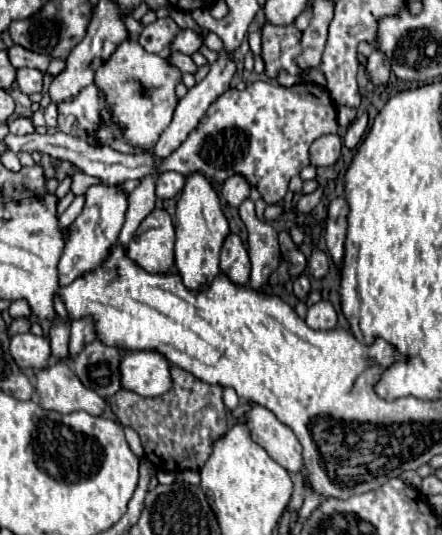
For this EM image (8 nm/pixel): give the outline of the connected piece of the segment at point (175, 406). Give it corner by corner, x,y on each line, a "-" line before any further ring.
171,366
169,372
171,372
171,378
173,378
173,386
163,396
143,398
135,392
121,388
115,396
109,398
109,404
111,404
113,414
117,416
117,422
121,426
133,428
139,434
141,444
145,448
145,458
149,458
149,462
153,462
153,466
157,470
163,470
163,472
201,470
203,464
209,458
209,452
213,452
213,448
209,450
209,446
213,446
217,442
217,438
223,438
225,432
227,432
227,412
225,412
225,406
223,406
223,400
221,400
223,388
217,386
217,384
201,382
199,378
195,378
193,374
189,374
187,370
181,370
177,366

